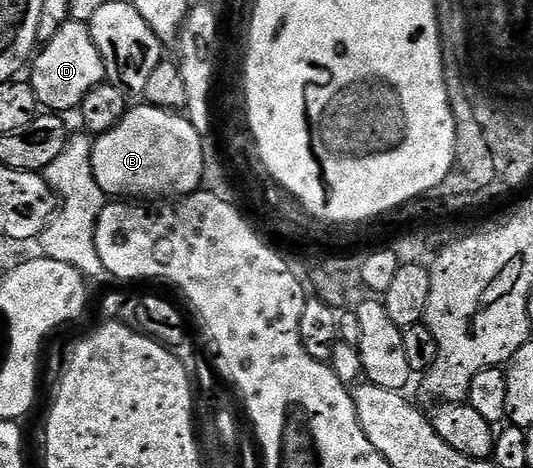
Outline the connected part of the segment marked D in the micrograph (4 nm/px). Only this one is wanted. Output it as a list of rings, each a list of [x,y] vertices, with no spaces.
[[[73,19],[66,21],[62,30],[31,57],[31,68],[30,83],[37,105],[52,114],[75,113],[86,94],[90,94],[94,86],[105,83],[102,54],[98,54],[98,46],[94,46],[88,25]]]

